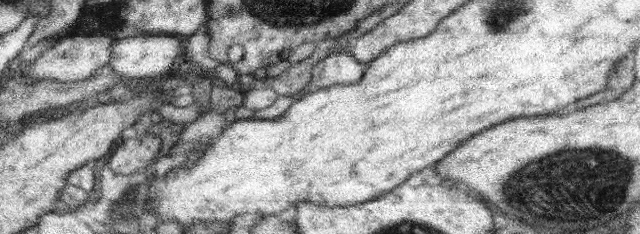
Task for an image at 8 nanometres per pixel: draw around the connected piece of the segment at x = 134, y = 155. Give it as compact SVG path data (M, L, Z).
M154 130L143 138L127 138L108 159L108 167L118 175L129 176L151 164L160 151L161 140Z

